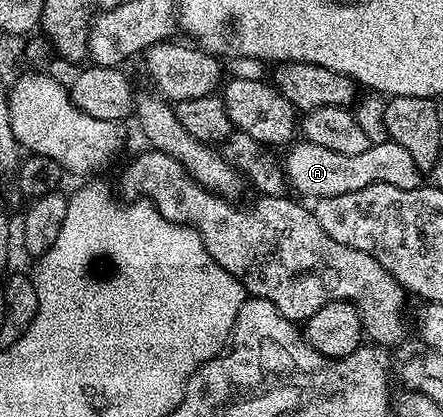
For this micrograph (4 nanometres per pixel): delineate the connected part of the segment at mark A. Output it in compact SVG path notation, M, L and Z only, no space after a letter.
M303 140L287 147L282 165L291 189L301 199L319 200L330 196L342 196L346 192L358 192L370 184L394 184L394 188L418 188L422 185L422 168L414 162L414 156L391 140L377 141L358 156L342 156L342 152L330 152L330 148L318 148L313 142Z

